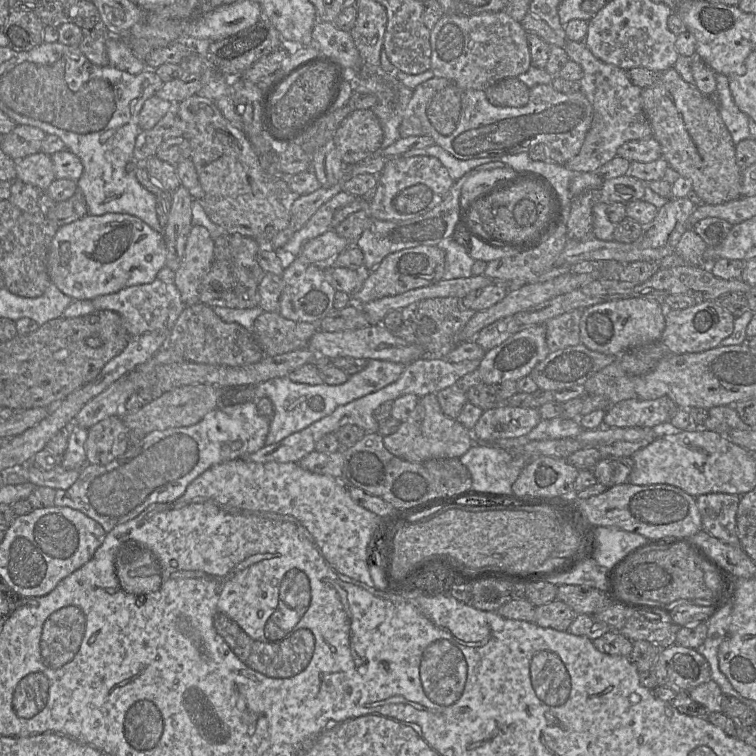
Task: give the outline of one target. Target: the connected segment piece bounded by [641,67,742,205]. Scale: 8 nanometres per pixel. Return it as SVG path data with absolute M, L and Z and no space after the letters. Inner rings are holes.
M671 67L658 74L656 81L642 89L642 108L652 129L652 137L659 143L662 157L680 176L692 182L692 189L704 204L718 205L741 197L742 169L735 156L735 144L725 126L715 101L687 83Z

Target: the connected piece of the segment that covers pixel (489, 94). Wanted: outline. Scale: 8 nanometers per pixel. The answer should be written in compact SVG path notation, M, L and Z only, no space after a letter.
M516 77L504 78L485 90L487 100L499 107L523 107L529 101L529 88Z

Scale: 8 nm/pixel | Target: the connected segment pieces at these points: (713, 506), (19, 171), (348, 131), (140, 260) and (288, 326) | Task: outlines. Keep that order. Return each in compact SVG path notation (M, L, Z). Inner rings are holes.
M709 493L696 497L702 530L735 548L742 548L737 535L739 495Z
M39 151L16 161L16 174L18 180L47 191L55 179L51 156Z
M355 109L339 125L334 142L347 166L361 162L381 147L383 130L372 109Z
M125 213L87 214L59 227L47 259L50 280L61 292L74 300L90 301L130 286L151 283L165 266L163 234L138 217Z
M263 311L254 321L252 333L266 356L275 356L307 347L309 339L320 330L318 323L295 322L279 312Z

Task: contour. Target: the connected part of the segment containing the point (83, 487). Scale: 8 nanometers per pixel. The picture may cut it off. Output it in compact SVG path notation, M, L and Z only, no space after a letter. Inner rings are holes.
M249 401L219 406L188 427L152 431L107 465L87 463L70 488L56 489L55 505L81 511L108 533L152 504L177 500L194 479L212 466L258 451L265 446L270 421L258 413L255 401Z

